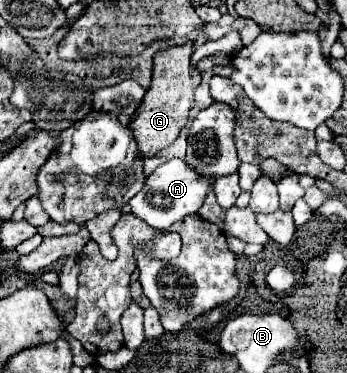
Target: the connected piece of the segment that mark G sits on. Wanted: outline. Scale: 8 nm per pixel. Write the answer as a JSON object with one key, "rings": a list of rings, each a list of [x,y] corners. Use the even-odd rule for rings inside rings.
{"rings":[[[186,42],[182,46],[172,46],[168,50],[160,50],[154,54],[152,86],[148,88],[148,92],[140,104],[140,110],[136,110],[136,114],[132,116],[132,122],[130,122],[130,128],[138,142],[140,158],[152,156],[158,150],[170,146],[188,122],[188,112],[194,104],[194,90],[202,80],[200,70],[190,64],[192,46],[194,46],[194,42]]]}

